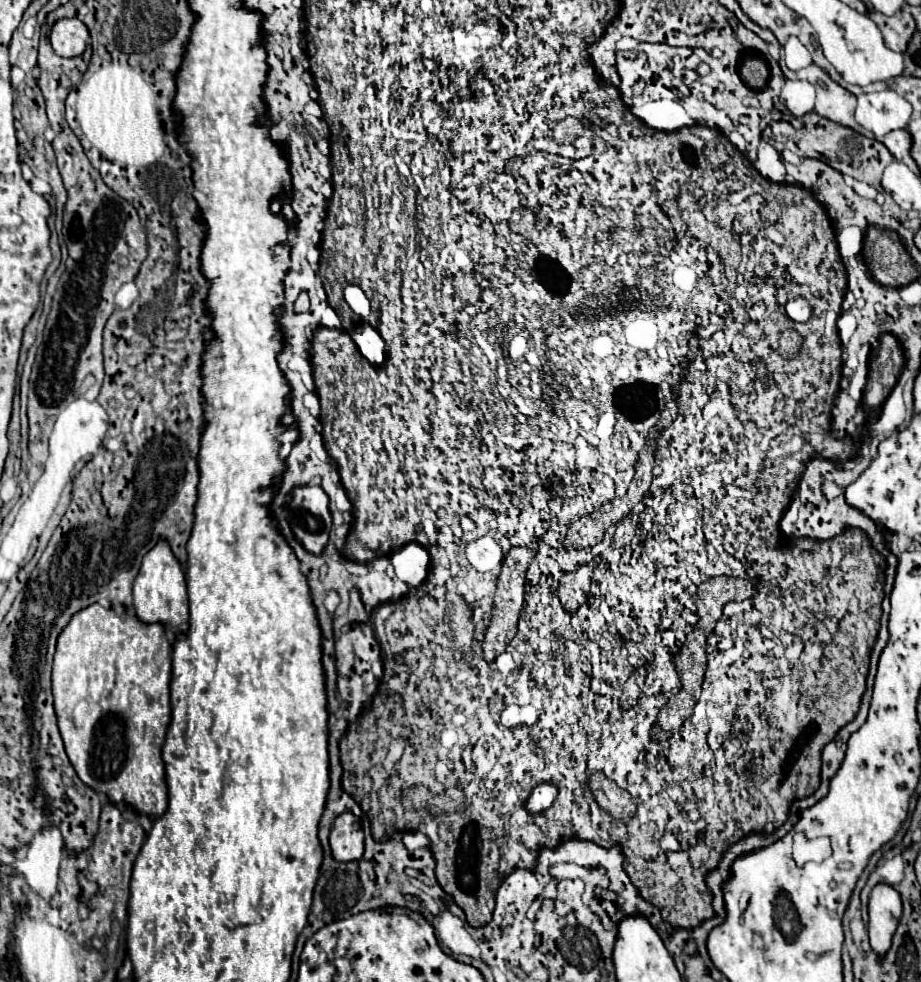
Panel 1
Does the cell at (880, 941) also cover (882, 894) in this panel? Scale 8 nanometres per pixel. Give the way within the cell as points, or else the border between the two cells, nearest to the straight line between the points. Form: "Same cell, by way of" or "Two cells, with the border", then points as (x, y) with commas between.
Same cell, by way of (883, 918)

